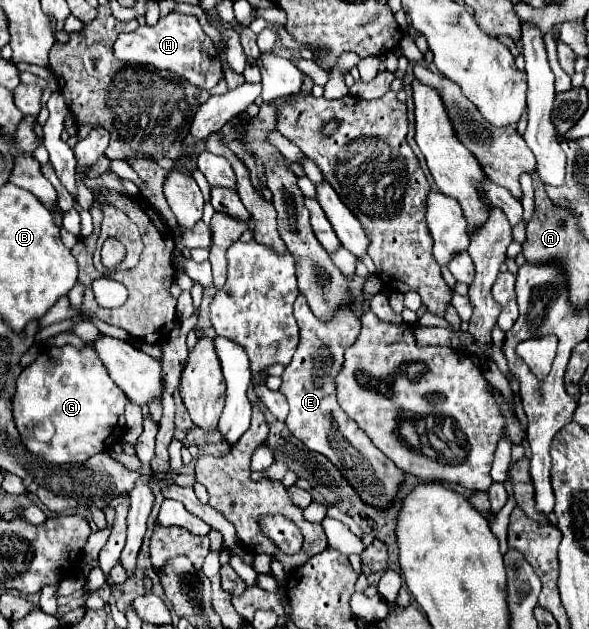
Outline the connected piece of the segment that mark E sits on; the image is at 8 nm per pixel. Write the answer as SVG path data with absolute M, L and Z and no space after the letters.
M301 295L295 301L295 319L301 329L301 339L291 363L281 375L283 385L279 389L289 403L289 415L285 423L289 431L311 451L317 451L335 463L335 467L347 477L353 489L359 491L363 501L383 509L395 497L397 487L403 481L403 471L399 471L395 463L391 463L391 459L387 459L359 429L359 425L345 415L335 393L335 377L343 369L345 361L343 353L357 339L361 321L355 315L351 303L341 305L341 309L337 309L331 319L323 321L313 315Z

